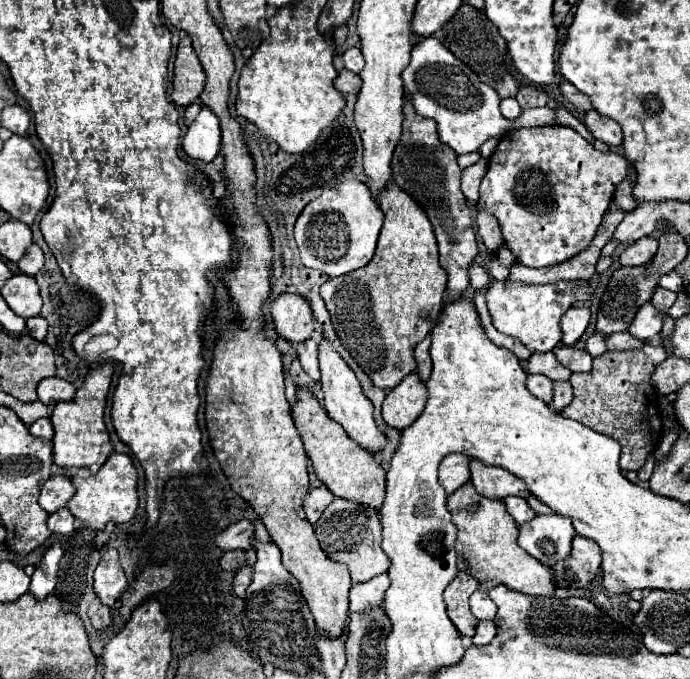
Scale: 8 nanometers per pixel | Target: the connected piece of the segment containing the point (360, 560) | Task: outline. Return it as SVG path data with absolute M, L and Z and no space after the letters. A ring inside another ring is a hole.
M336 498L326 510L324 516L314 526L320 548L326 552L328 558L336 562L344 562L350 570L350 576L354 582L366 582L378 574L384 574L390 568L390 558L386 552L382 552L382 526L380 516L374 512L374 508Z

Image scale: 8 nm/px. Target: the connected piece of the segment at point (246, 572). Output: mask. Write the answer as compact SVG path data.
M242 566L234 576L234 592L236 592L236 596L244 598L246 588L250 586L250 580L252 580L252 566Z

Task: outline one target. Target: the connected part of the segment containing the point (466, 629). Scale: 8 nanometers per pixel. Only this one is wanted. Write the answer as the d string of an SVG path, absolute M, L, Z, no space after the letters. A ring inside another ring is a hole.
M458 572L454 580L444 590L444 602L448 606L448 616L462 636L474 636L478 620L470 612L468 598L478 590L478 580L468 576L468 572Z

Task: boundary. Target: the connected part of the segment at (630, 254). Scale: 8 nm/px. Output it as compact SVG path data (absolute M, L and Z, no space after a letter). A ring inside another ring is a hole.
M640 238L638 242L630 244L622 254L620 254L620 264L622 266L642 266L652 260L656 254L656 240L654 238Z

